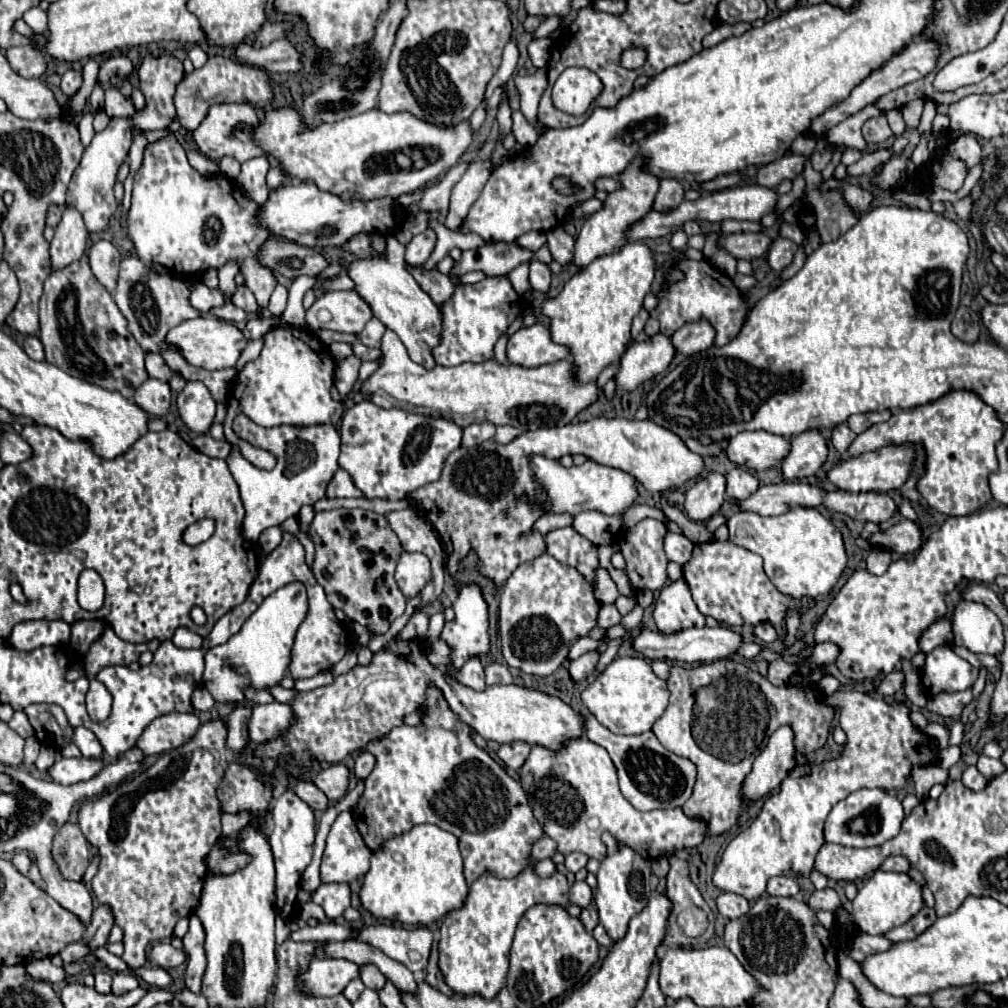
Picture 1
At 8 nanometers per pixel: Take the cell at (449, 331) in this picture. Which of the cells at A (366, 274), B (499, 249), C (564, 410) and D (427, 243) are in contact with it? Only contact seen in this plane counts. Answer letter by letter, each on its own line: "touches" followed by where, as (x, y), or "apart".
A: touches (439, 336)
B: touches (496, 276)
C: touches (463, 363)
D: apart

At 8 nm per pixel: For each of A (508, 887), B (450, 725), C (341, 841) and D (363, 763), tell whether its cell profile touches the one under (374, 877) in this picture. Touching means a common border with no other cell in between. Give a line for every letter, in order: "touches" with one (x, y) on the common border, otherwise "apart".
A: touches (459, 907)
B: touches (438, 827)
C: touches (369, 865)
D: apart

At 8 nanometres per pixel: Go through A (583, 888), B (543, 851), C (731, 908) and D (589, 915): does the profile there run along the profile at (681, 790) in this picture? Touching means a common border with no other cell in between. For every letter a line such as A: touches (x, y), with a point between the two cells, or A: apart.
A: apart
B: apart
C: apart
D: apart

